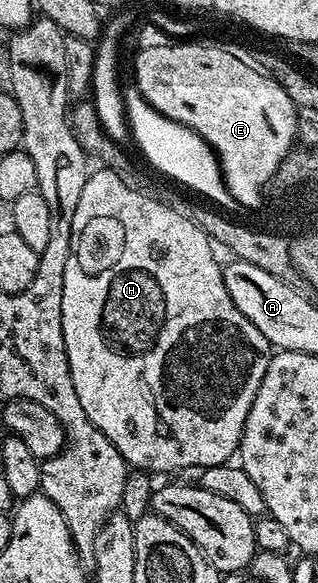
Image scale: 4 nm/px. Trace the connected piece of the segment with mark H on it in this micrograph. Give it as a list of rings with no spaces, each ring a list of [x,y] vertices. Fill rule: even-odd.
[[[91,170],[87,174],[84,193],[80,193],[76,213],[72,217],[68,269],[64,269],[62,328],[68,369],[72,373],[72,385],[76,385],[76,397],[80,397],[80,405],[84,405],[88,421],[92,421],[92,425],[96,425],[96,429],[100,429],[100,433],[104,433],[104,437],[116,445],[131,468],[139,467],[142,471],[186,471],[189,467],[201,469],[229,463],[238,455],[248,409],[252,409],[252,401],[256,401],[256,389],[260,389],[260,381],[264,381],[264,369],[268,369],[272,354],[268,337],[264,337],[264,333],[260,333],[260,329],[256,329],[256,325],[252,325],[252,321],[248,321],[248,317],[236,309],[232,297],[228,297],[222,276],[223,264],[218,263],[214,256],[215,244],[189,215],[180,216],[159,201],[130,189],[114,171],[99,170]]]

